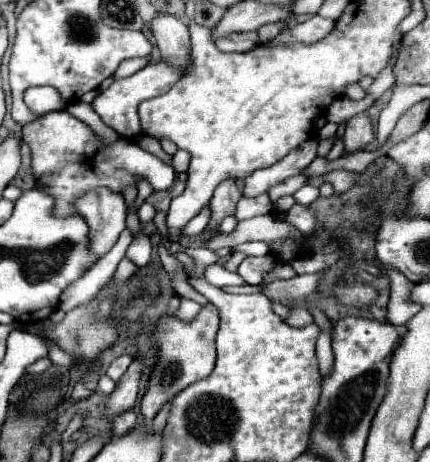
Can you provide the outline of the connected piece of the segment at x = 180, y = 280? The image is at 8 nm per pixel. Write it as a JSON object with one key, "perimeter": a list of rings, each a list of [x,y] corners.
{"perimeter":[[[184,270],[176,276],[176,280],[172,282],[172,288],[179,296],[183,298],[192,298],[192,300],[196,300],[196,302],[198,302],[198,304],[202,304],[202,306],[208,306],[208,304],[210,304],[202,294],[194,292],[194,288],[186,282],[186,274],[184,274]]]}

